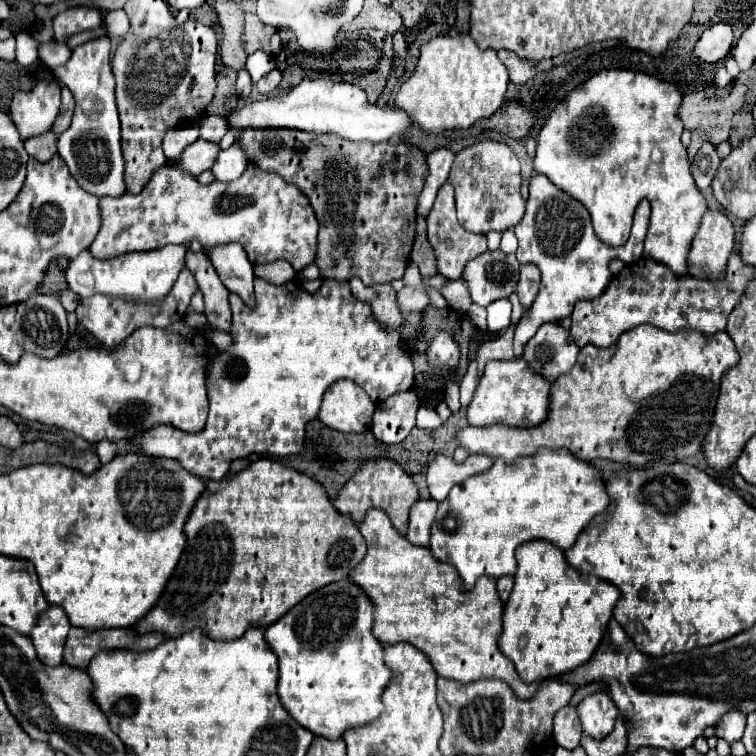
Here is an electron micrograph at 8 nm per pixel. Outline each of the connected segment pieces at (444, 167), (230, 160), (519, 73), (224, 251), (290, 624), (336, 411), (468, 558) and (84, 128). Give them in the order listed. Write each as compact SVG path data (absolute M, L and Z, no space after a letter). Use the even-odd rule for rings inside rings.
M439 147L435 151L431 151L427 155L427 163L429 163L429 175L427 175L427 183L425 183L425 189L419 197L419 203L417 203L417 213L427 217L427 213L431 211L431 205L435 201L435 195L437 195L437 189L447 181L449 177L449 171L451 171L451 165L453 165L453 157L455 153L449 149L449 147Z
M231 145L227 151L219 151L215 167L211 167L211 171L217 181L233 181L235 177L239 177L239 173L245 171L245 165L247 157L243 155L243 151L237 145Z
M503 49L503 51L499 51L499 59L503 61L503 65L507 67L507 71L509 71L509 79L513 81L513 83L517 83L517 85L523 85L525 81L529 81L531 77L535 77L537 73L541 73L541 71L549 71L551 67L553 67L553 63L551 63L551 59L547 59L547 61L523 61L521 57L517 57L515 53L511 53L511 51L507 51L507 49Z
M229 243L215 247L207 253L211 263L215 265L223 285L237 293L249 307L255 307L253 265L247 259L245 249L239 243Z
M343 579L307 595L299 605L275 621L275 625L265 629L265 639L279 657L277 693L281 703L299 725L307 727L319 737L341 739L347 729L371 723L383 709L381 695L387 681L391 681L391 667L387 661L383 661L385 645L375 639L373 621L375 605L371 605L371 599L363 595L363 591L351 583L351 579Z
M341 379L325 391L319 419L341 433L365 433L371 427L375 403L353 381Z
M539 449L539 451L535 451L531 457L519 457L519 459L515 459L511 465L505 465L503 461L495 461L489 471L485 471L485 473L481 473L481 475L475 475L475 477L469 477L467 481L455 485L455 487L449 491L447 499L443 499L443 501L439 503L439 511L437 511L435 523L433 523L433 527L431 527L431 545L429 545L429 549L431 549L431 553L433 553L439 561L445 561L445 563L455 565L455 569L459 571L459 575L461 575L461 579L463 579L463 583L465 583L465 587L467 587L467 589L473 589L475 583L477 583L477 579L479 579L481 575L487 575L487 577L493 577L493 579L499 579L501 575L513 575L513 573L515 573L515 549L517 549L521 543L525 543L525 541L531 541L531 539L547 539L547 541L555 543L555 545L561 547L561 549L569 549L571 545L575 545L575 541L577 541L579 533L583 531L583 527L585 527L595 515L603 513L603 511L609 507L609 503L611 503L611 501L609 501L609 493L607 493L607 487L605 487L605 479L603 479L603 475L601 475L601 471L599 471L597 467L593 467L591 463L587 463L587 461L583 461L583 459L579 459L579 457L575 457L569 449Z
M97 37L75 47L71 59L65 65L53 69L55 77L69 87L77 103L71 127L57 139L57 153L63 157L63 161L67 163L71 175L79 181L79 185L95 197L105 195L119 197L125 193L125 181L123 181L125 163L119 143L121 135L115 105L115 81L109 59L111 59L111 39Z

